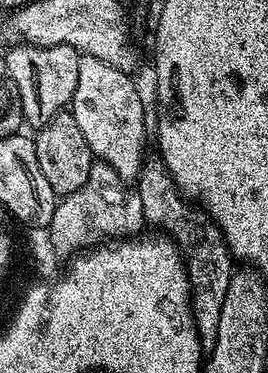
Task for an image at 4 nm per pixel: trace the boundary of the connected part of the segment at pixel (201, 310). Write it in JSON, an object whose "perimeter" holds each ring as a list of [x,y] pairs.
{"perimeter":[[[159,158],[145,159],[139,176],[134,181],[137,194],[142,198],[142,210],[145,221],[149,225],[160,228],[161,233],[167,234],[172,243],[180,251],[180,257],[184,260],[184,268],[188,271],[188,287],[192,293],[192,317],[196,323],[196,335],[200,337],[201,345],[210,350],[216,341],[218,334],[218,314],[222,310],[222,302],[226,298],[226,290],[232,281],[234,271],[234,257],[228,251],[228,244],[220,232],[218,225],[213,222],[203,208],[187,199],[183,192],[176,187],[174,178],[168,173],[168,167]]]}

